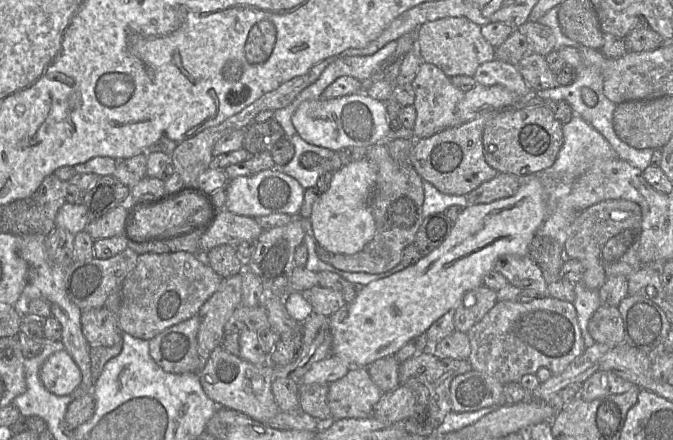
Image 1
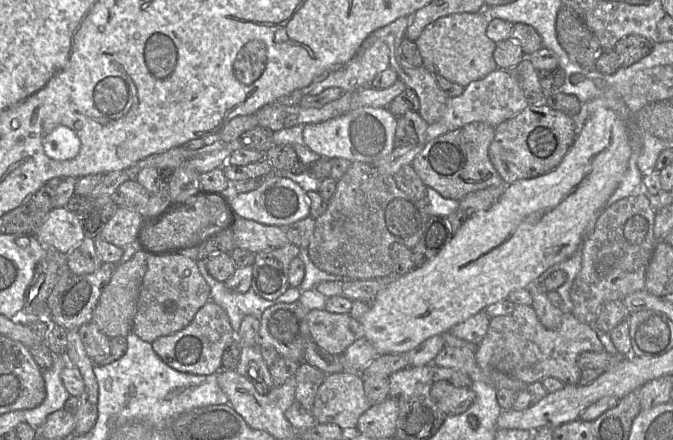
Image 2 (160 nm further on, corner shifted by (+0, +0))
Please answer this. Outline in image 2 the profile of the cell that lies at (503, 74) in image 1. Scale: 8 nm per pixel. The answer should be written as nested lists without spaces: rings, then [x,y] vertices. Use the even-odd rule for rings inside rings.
[[[497,68],[484,78],[469,83],[461,95],[449,98],[440,120],[454,131],[472,122],[484,122],[496,127],[514,117],[529,105],[522,89],[510,70]]]

